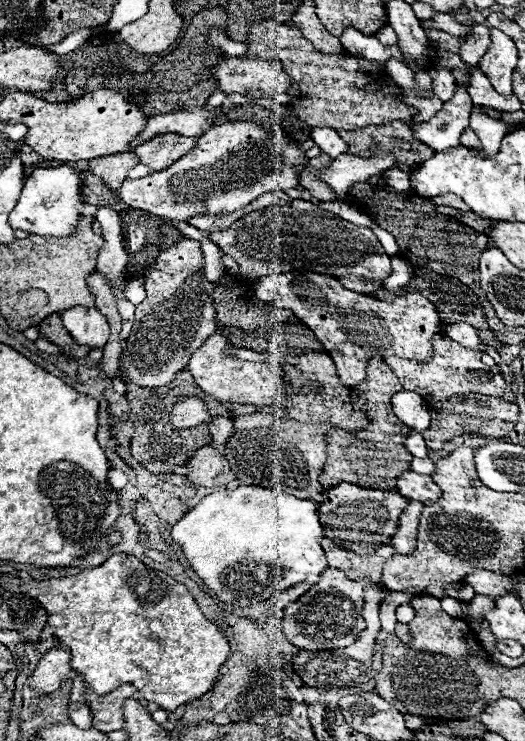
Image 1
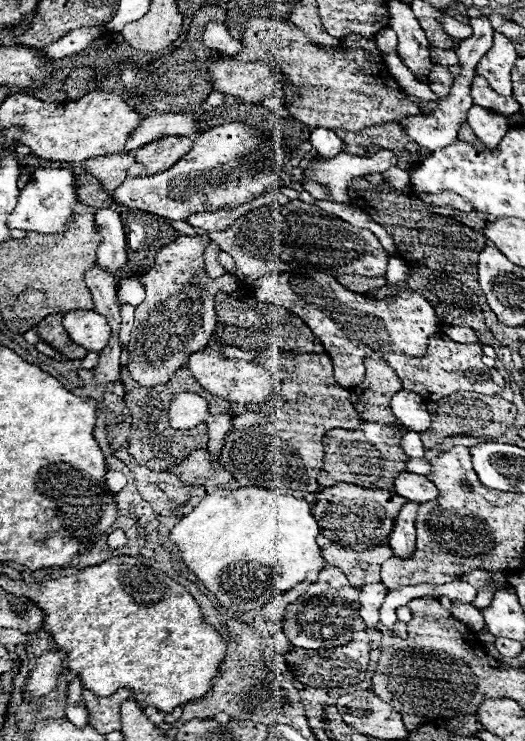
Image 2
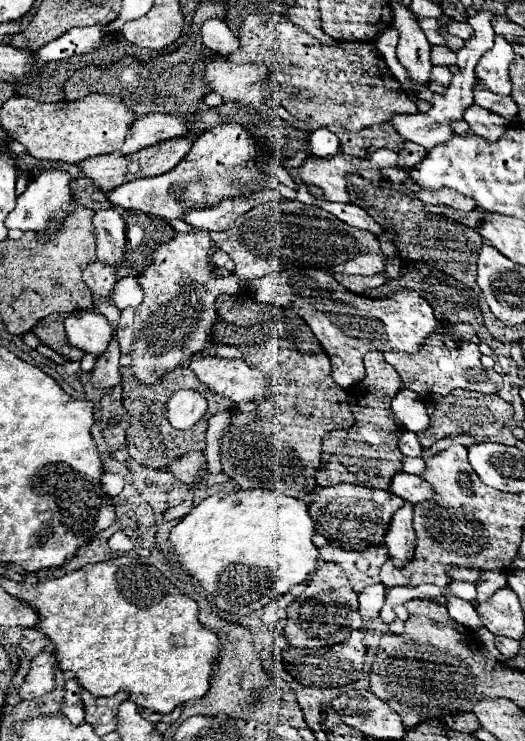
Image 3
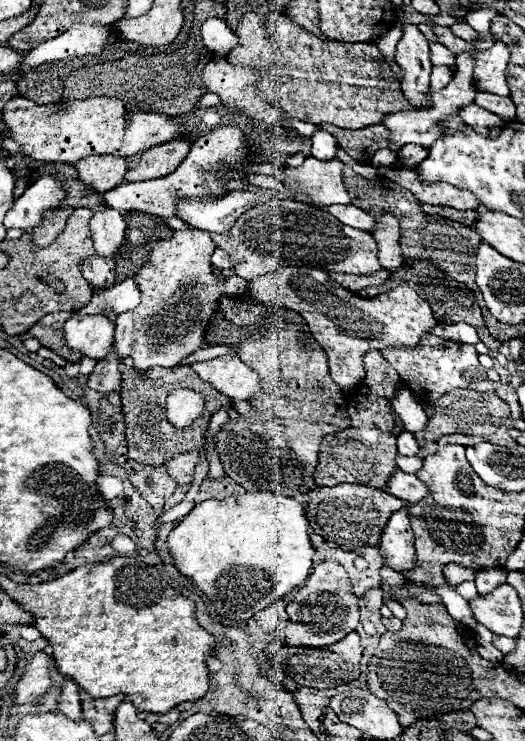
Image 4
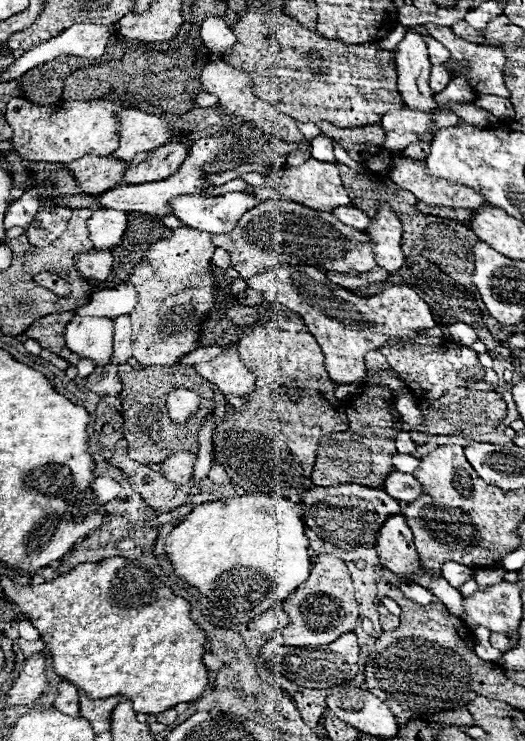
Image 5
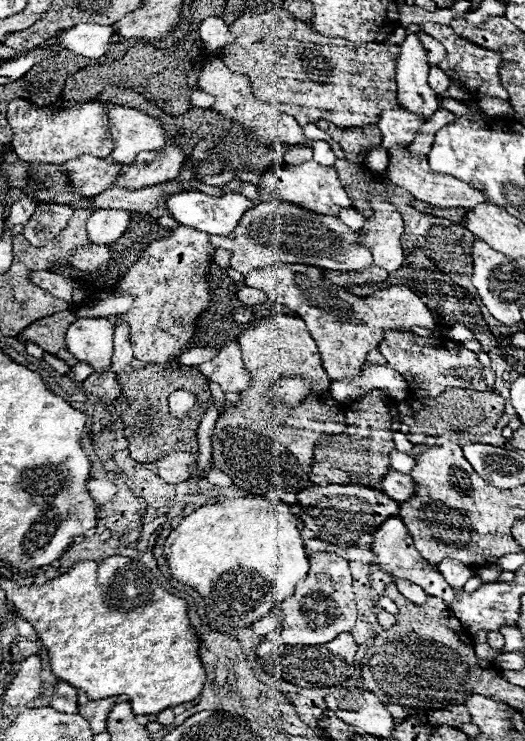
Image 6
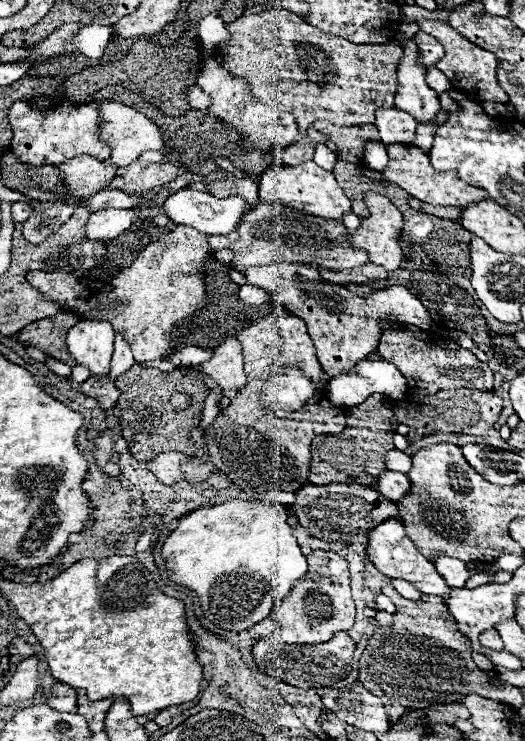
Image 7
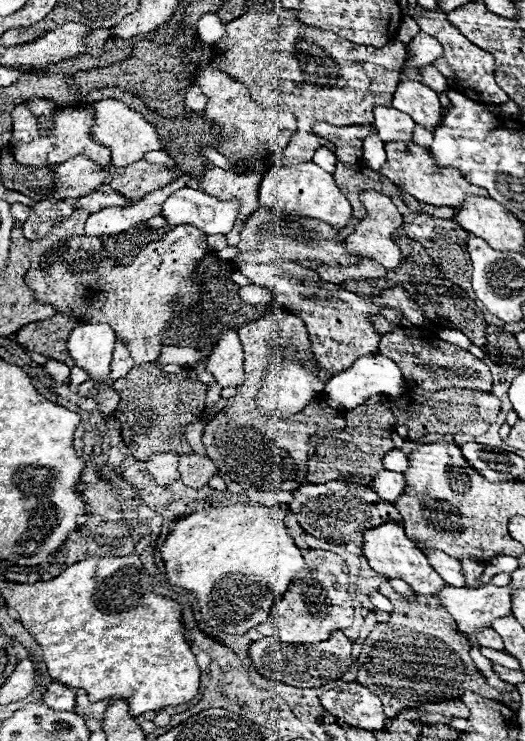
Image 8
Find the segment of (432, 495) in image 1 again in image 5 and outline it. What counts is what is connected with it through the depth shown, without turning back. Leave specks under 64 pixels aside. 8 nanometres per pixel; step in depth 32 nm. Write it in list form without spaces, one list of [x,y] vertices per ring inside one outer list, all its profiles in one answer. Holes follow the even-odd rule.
[[[396,470],[386,476],[382,490],[386,490],[388,496],[392,496],[400,502],[412,502],[422,494],[422,486],[412,474],[404,474],[404,472],[396,472]]]

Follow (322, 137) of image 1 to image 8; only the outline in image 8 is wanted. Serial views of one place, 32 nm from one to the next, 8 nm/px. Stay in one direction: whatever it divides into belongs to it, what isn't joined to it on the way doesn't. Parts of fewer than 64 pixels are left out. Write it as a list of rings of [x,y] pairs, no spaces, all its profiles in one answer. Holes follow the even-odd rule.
[[[318,148],[314,154],[314,164],[320,164],[320,168],[324,168],[326,172],[334,172],[336,170],[336,158],[328,148]]]

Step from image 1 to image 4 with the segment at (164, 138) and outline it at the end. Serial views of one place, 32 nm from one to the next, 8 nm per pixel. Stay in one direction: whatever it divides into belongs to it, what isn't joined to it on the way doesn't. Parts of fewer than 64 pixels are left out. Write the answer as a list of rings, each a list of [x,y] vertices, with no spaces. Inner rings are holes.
[[[180,140],[154,146],[142,152],[140,164],[134,170],[128,170],[124,180],[136,182],[136,180],[154,180],[160,176],[168,176],[172,174],[174,168],[180,166],[188,150],[190,150],[190,142],[180,142]]]

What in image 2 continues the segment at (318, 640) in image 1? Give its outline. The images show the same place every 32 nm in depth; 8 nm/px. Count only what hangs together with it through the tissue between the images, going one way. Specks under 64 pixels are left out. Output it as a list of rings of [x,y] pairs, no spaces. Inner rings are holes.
[[[326,564],[318,572],[318,580],[308,586],[308,590],[286,608],[284,632],[292,646],[298,648],[330,648],[344,646],[352,640],[352,632],[364,630],[364,620],[358,614],[360,590],[350,586],[344,572],[336,566]]]

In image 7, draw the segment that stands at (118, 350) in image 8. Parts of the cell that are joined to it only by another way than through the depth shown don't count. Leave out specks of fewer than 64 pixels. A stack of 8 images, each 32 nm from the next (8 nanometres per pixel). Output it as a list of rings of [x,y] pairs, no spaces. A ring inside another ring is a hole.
[[[116,334],[110,376],[112,376],[114,380],[120,378],[124,372],[128,372],[128,368],[132,368],[132,364],[134,364],[134,358],[132,358],[132,350],[128,348],[128,342],[124,342],[124,338],[122,338],[120,334]]]

